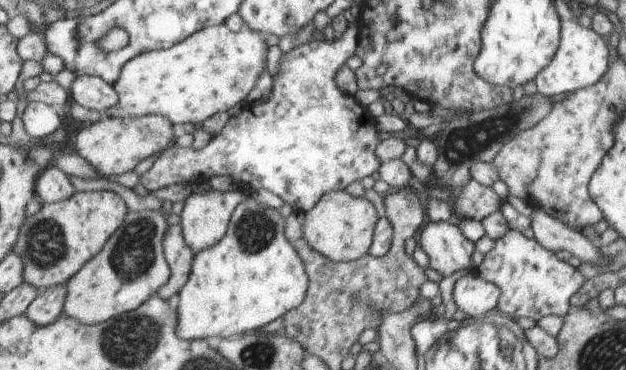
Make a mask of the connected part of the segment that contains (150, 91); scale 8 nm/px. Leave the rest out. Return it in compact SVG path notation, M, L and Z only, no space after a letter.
M246 22L239 32L231 30L226 25L209 26L200 32L195 32L191 38L172 48L141 54L124 66L121 79L117 80L115 88L119 92L121 102L109 110L109 118L165 116L180 127L185 123L202 125L209 118L222 112L228 112L249 98L249 94L255 90L257 82L261 80L261 74L267 68L265 66L267 42L261 36L261 33L255 32Z

